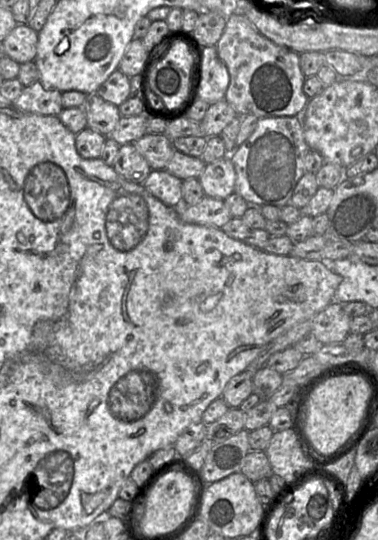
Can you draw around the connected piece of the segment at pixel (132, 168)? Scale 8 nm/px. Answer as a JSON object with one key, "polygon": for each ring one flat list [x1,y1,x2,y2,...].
{"polygon":[[132,143,120,145,112,167,124,179,138,184,144,183,152,170]]}

